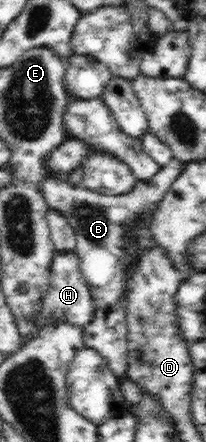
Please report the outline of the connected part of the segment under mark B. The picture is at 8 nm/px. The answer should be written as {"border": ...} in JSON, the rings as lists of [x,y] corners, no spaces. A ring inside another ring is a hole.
{"border":[[[171,159],[171,162],[161,168],[155,177],[148,179],[147,182],[138,181],[134,190],[130,194],[120,196],[109,196],[103,192],[91,191],[81,184],[73,184],[66,176],[56,175],[56,172],[46,172],[42,177],[41,183],[37,187],[41,190],[41,195],[45,198],[45,203],[51,210],[63,214],[67,222],[75,230],[76,248],[74,253],[80,259],[80,270],[86,279],[86,283],[91,287],[92,300],[96,307],[95,319],[91,324],[85,326],[84,347],[95,349],[101,353],[101,356],[107,360],[109,370],[115,374],[115,378],[126,375],[128,371],[128,339],[126,337],[126,307],[123,297],[125,297],[125,263],[129,263],[129,250],[125,250],[125,242],[121,242],[121,227],[133,219],[133,215],[149,215],[149,211],[157,209],[161,197],[169,191],[177,175],[185,169],[186,164],[177,159]]]}

